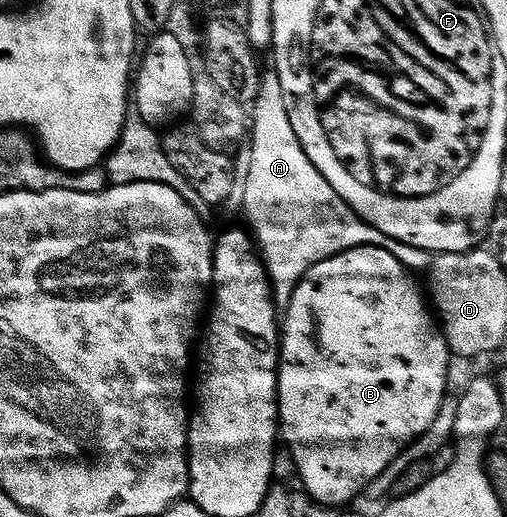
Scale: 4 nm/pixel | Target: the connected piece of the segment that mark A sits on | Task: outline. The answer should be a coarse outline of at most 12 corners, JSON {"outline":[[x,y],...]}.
{"outline":[[260,73],[241,212],[276,307],[313,264],[428,251],[359,218],[313,167]]}

